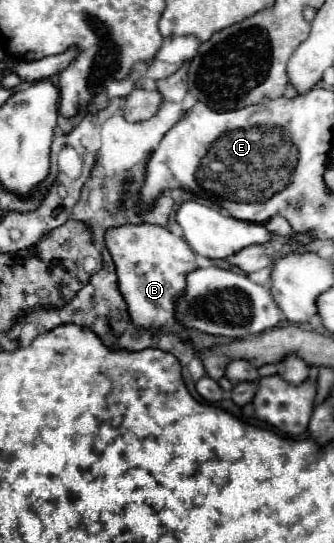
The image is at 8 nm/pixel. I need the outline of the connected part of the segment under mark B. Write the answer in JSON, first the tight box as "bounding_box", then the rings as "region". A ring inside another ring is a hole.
{"bounding_box":[106,224,196,328],"region":[[[136,224],[136,226],[120,226],[120,228],[110,228],[106,232],[106,246],[114,258],[116,272],[118,272],[118,288],[128,304],[128,314],[130,320],[140,326],[140,328],[162,328],[164,324],[172,326],[176,324],[174,320],[174,302],[180,294],[184,294],[186,286],[186,274],[196,270],[196,254],[190,250],[184,238],[174,236],[170,230],[164,226],[154,226],[154,224]]]}

